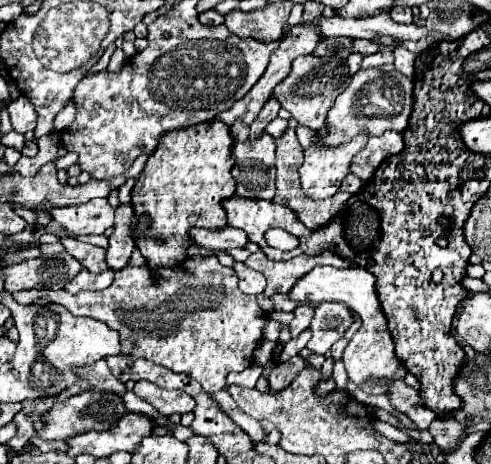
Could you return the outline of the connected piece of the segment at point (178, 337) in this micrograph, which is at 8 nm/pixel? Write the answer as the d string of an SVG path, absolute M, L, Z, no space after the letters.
M192 252L184 264L176 268L152 270L148 266L126 266L116 272L114 282L102 292L82 290L72 296L66 290L34 290L34 294L42 300L64 306L74 316L88 316L106 322L120 334L120 350L124 354L152 360L172 372L184 372L198 380L206 392L226 388L226 376L230 372L242 372L252 364L252 352L262 338L262 326L266 322L266 314L256 304L256 296L240 292L238 276L232 268L222 266L216 256L204 258Z

